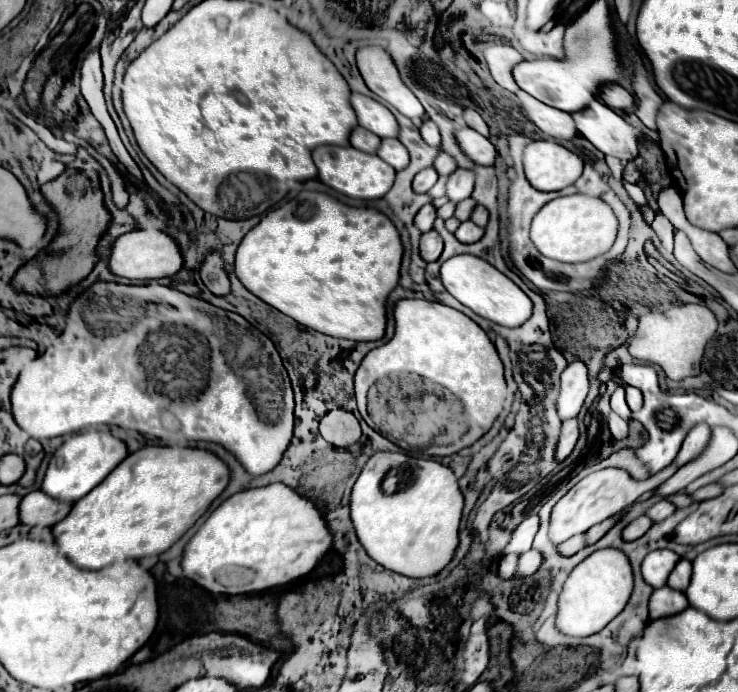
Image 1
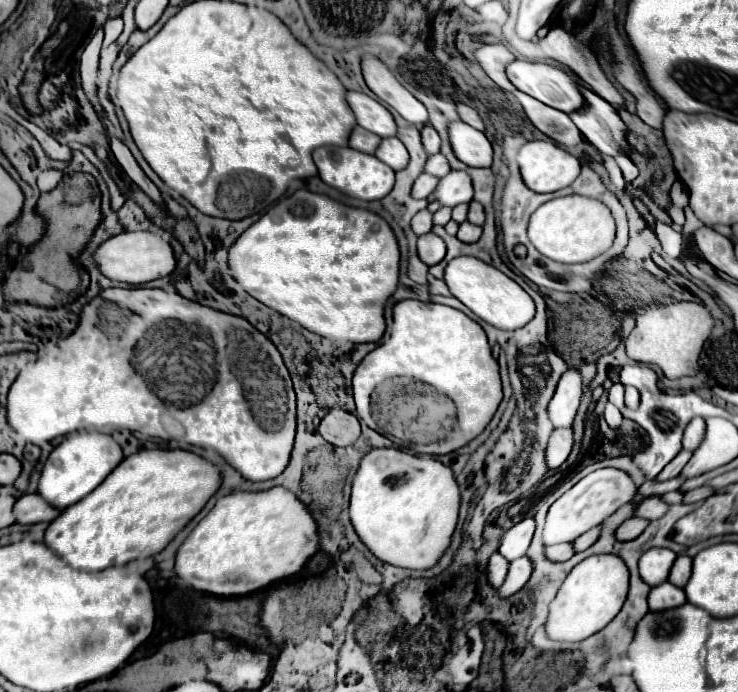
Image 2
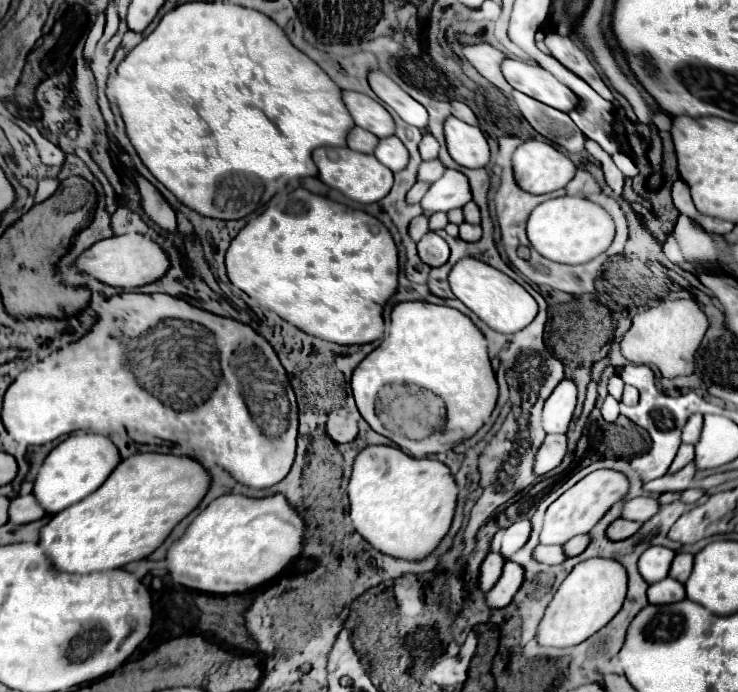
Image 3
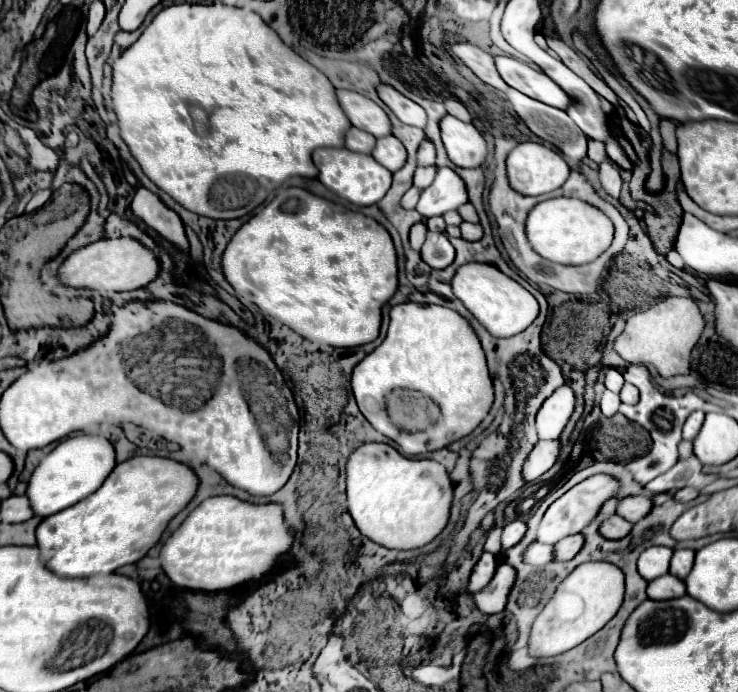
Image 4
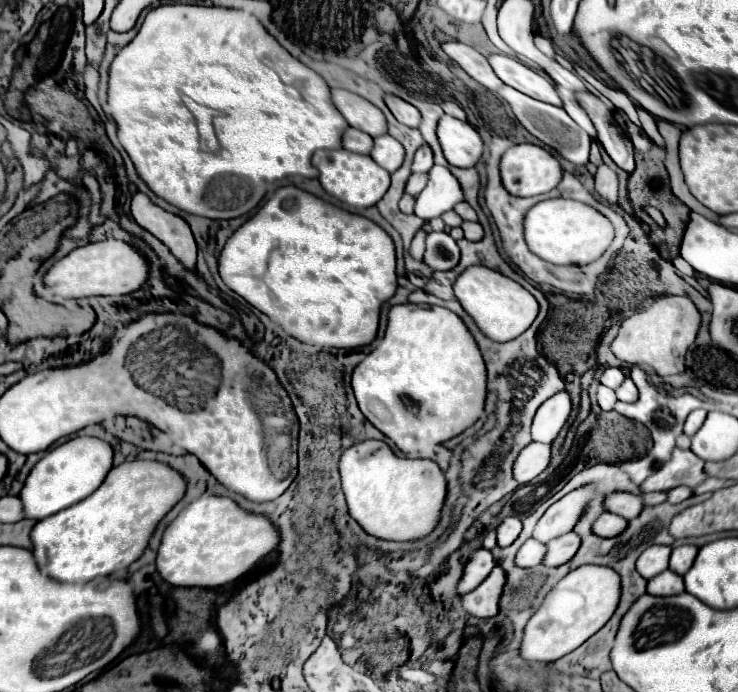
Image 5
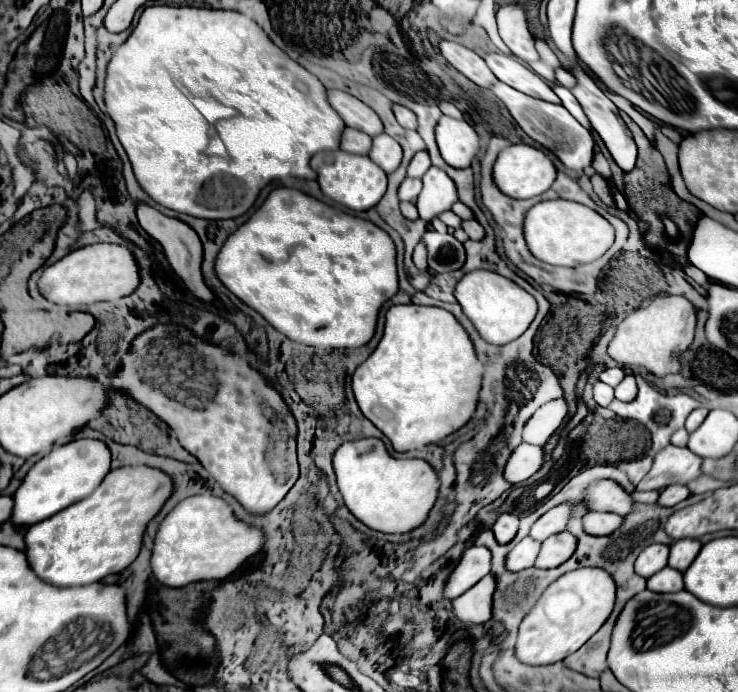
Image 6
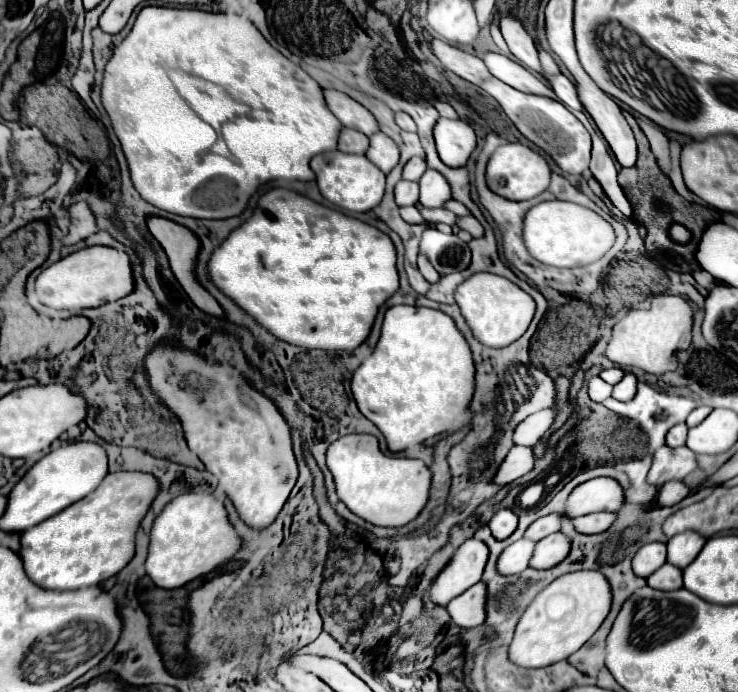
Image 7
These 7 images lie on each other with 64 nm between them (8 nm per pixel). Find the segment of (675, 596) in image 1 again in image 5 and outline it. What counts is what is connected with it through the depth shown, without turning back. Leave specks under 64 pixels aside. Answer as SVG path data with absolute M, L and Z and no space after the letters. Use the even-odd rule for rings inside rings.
M666 570L648 580L648 592L654 596L672 596L684 592L684 580L680 574Z

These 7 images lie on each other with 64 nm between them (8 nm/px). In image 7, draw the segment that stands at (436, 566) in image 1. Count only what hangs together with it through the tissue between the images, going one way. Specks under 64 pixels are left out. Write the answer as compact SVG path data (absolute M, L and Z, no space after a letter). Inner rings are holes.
M346 434L326 450L326 464L334 476L338 498L360 518L376 526L404 526L414 520L428 500L430 470L422 460L390 458L380 452L370 434Z

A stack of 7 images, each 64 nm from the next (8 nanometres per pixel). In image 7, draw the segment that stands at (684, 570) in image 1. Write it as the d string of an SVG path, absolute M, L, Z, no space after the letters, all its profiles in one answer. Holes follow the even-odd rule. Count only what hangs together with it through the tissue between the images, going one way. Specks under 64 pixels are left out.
M696 530L678 532L666 544L668 546L668 562L684 570L700 554L704 544L706 544L706 538Z

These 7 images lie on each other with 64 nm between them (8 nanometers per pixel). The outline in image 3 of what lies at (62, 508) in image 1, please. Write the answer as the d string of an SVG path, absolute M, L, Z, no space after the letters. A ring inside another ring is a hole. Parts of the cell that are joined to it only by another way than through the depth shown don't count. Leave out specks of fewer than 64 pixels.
M32 494L28 496L16 496L10 500L8 506L8 518L12 524L28 524L34 520L40 520L44 516L44 510L38 506Z

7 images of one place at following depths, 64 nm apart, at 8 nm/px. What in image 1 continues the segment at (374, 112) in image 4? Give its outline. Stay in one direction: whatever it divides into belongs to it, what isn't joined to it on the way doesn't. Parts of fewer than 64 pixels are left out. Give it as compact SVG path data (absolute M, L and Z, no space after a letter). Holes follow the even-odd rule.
M356 92L350 96L350 102L358 116L358 124L362 128L368 128L370 132L374 132L380 138L396 138L398 136L398 122L386 106L382 106L374 98L368 98L368 96L356 94Z

